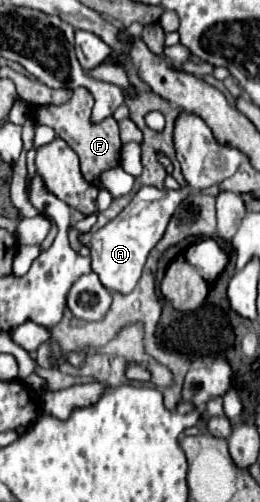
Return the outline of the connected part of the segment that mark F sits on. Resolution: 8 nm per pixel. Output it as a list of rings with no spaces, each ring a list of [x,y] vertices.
[[[76,88],[72,92],[72,98],[68,102],[64,102],[60,106],[52,106],[52,104],[50,106],[40,106],[40,108],[36,108],[32,112],[32,118],[34,118],[36,124],[48,124],[48,126],[52,126],[56,130],[56,136],[64,138],[72,146],[72,150],[80,158],[80,168],[82,168],[84,178],[90,184],[98,186],[100,184],[98,178],[104,172],[120,166],[122,142],[120,142],[120,126],[118,126],[118,122],[112,116],[108,116],[102,122],[94,124],[92,122],[92,108],[94,108],[92,94],[86,88]]]

